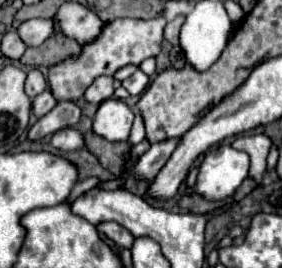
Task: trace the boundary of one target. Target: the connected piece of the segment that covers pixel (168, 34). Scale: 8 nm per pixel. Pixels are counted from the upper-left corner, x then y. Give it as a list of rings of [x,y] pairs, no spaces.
[[[177,16],[173,18],[171,22],[167,22],[167,28],[165,28],[165,40],[169,40],[173,46],[179,44],[179,30],[185,22],[185,16]]]

